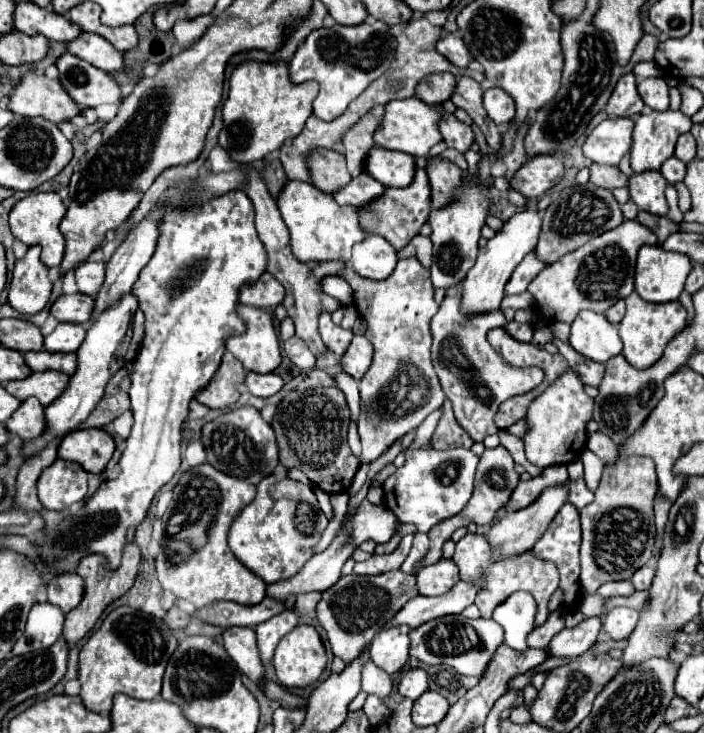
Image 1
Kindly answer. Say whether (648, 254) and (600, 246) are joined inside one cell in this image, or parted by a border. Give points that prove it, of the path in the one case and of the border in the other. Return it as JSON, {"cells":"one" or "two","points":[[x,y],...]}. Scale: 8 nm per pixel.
{"cells":"two","points":[[634,278],[636,260],[639,249],[643,247],[643,245],[658,244]]}

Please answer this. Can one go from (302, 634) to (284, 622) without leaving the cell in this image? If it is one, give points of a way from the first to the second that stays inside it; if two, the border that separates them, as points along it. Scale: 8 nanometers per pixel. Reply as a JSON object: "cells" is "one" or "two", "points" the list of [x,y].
{"cells":"two","points":[[272,662],[279,641],[281,641],[281,639],[283,639],[283,637],[285,637],[287,633],[290,633],[298,624],[302,622]]}

